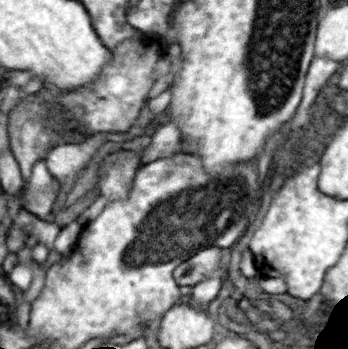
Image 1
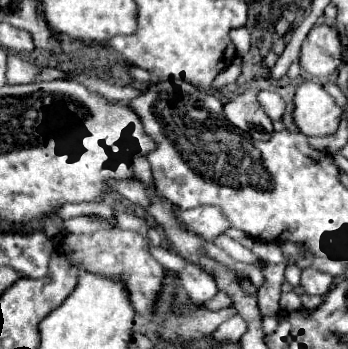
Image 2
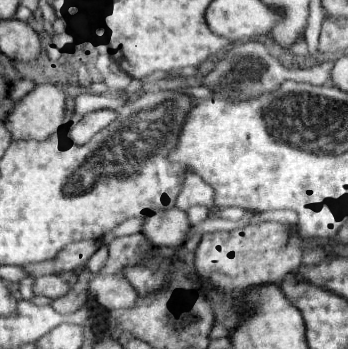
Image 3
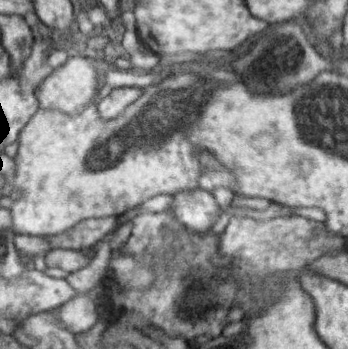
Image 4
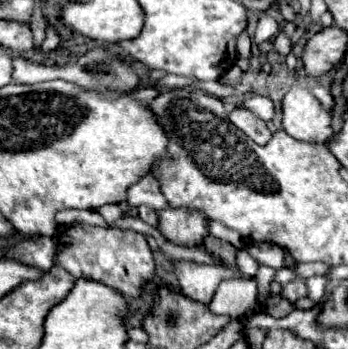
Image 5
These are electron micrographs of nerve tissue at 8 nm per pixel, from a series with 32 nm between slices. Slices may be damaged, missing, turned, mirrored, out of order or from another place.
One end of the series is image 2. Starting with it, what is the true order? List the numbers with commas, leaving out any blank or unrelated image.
2, 1, 5, 3, 4

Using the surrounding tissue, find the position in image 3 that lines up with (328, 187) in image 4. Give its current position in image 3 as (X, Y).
(299, 185)

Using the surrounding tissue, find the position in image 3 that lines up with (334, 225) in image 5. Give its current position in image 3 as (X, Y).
(12, 227)

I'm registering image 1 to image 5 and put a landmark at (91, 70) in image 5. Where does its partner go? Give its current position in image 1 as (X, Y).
(299, 132)

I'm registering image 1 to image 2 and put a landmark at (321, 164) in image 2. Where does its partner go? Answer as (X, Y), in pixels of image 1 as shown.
(135, 316)

